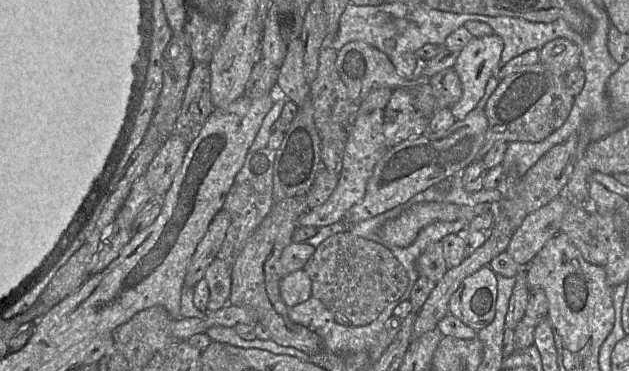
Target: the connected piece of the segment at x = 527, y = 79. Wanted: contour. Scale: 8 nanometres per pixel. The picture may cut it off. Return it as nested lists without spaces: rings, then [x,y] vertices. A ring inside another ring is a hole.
[[[542,63],[524,67],[499,84],[484,108],[488,128],[485,140],[476,159],[483,159],[495,142],[538,142],[561,127],[573,107],[573,96],[565,83],[565,76],[556,75]]]

